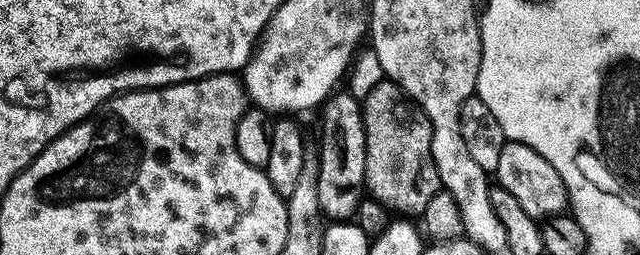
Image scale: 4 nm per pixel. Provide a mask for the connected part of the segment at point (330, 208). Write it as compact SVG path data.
M336 91L323 102L319 113L319 170L317 203L332 222L354 218L365 196L365 123L360 98Z

